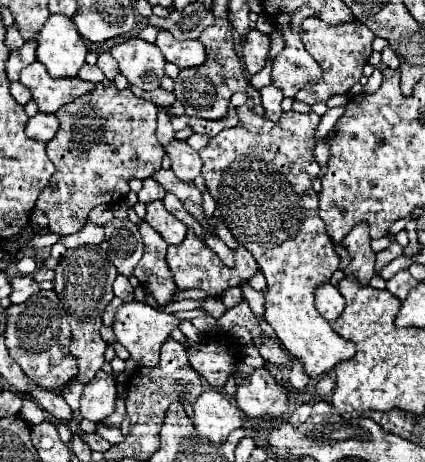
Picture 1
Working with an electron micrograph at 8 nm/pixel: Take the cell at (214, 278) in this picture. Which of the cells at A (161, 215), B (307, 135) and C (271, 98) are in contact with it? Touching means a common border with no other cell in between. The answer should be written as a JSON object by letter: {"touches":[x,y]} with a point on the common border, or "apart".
{"A":{"touches":[181,241]},"B":{"touches":[251,254]},"C":"apart"}

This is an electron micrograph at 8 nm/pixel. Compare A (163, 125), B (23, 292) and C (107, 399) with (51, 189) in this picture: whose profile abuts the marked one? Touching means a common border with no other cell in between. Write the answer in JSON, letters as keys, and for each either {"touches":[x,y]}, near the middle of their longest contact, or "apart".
{"A":{"touches":[155,128]},"B":"apart","C":"apart"}

